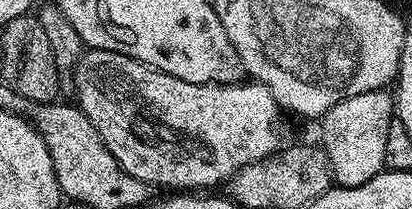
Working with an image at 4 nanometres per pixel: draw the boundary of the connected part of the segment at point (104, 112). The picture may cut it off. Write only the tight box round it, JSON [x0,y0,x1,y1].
[74,49,281,191]

